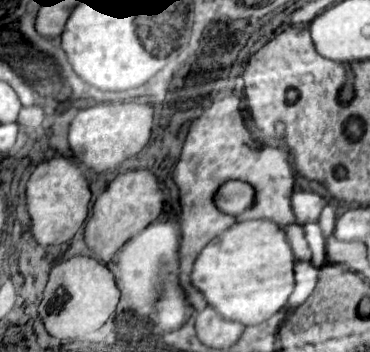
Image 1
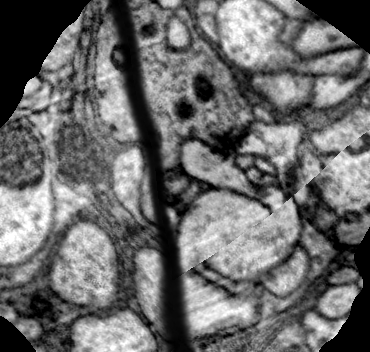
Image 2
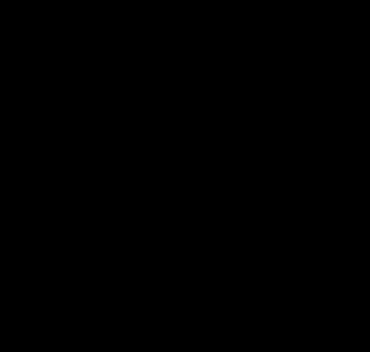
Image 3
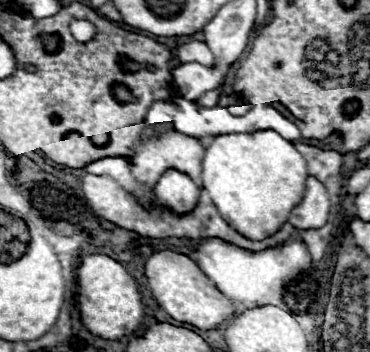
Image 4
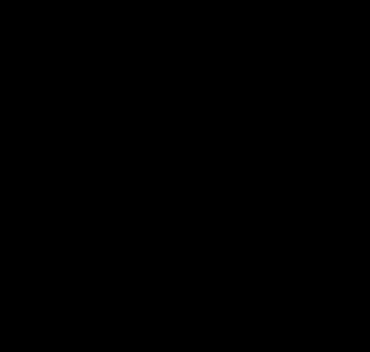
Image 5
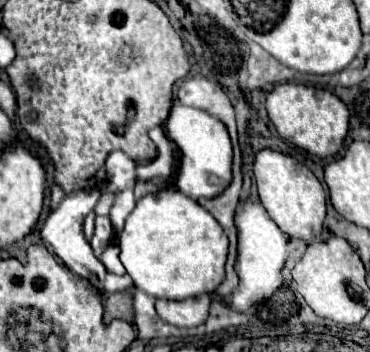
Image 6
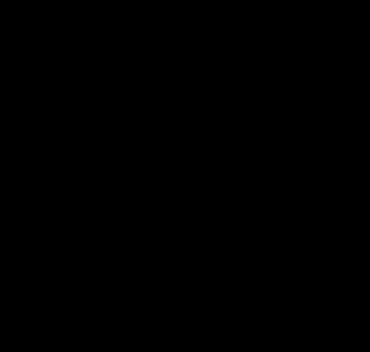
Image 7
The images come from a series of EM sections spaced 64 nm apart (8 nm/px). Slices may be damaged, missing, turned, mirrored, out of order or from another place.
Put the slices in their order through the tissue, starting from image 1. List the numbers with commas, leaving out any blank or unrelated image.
1, 4, 2, 6

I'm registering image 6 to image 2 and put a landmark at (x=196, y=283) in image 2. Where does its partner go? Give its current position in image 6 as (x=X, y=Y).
(x=242, y=245)

